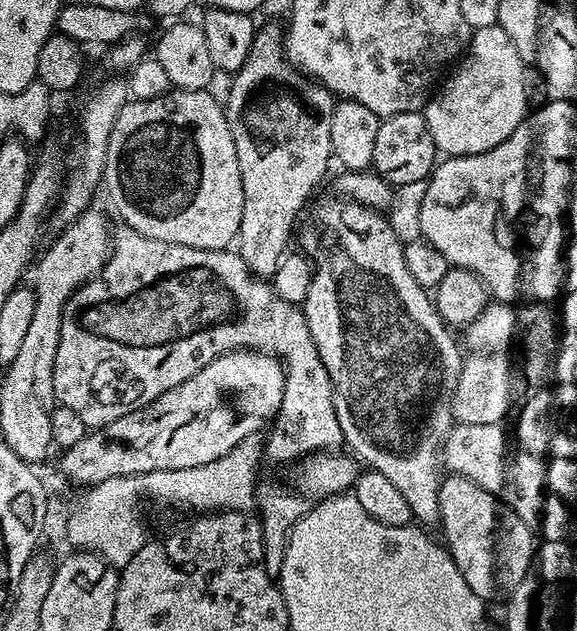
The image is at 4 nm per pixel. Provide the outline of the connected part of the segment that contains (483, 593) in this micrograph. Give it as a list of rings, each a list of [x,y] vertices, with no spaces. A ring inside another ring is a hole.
[[[453,474],[440,480],[438,509],[438,527],[444,530],[443,546],[454,565],[458,565],[458,573],[466,577],[466,585],[485,601],[504,601],[511,597],[514,589],[522,585],[534,558],[534,536],[522,517],[486,493],[482,485],[474,485],[474,481]]]

